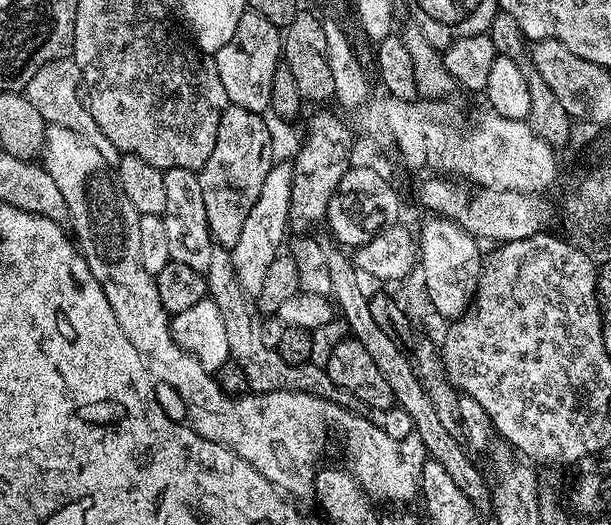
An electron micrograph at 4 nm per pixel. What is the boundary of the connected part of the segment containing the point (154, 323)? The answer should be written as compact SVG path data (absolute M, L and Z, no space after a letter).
M51 124L45 129L45 145L41 148L39 160L47 174L51 174L51 178L55 180L55 186L59 186L63 202L67 202L67 220L68 223L73 223L72 235L75 237L76 247L87 262L91 274L95 274L99 286L103 286L103 294L107 294L107 302L111 302L111 310L115 310L115 322L119 322L119 330L127 334L127 342L135 346L154 381L158 385L166 384L185 403L185 408L193 419L191 427L194 432L211 442L225 445L236 456L246 460L252 468L259 470L259 474L271 481L274 488L293 498L314 495L315 473L319 468L317 459L320 458L321 447L328 442L329 436L345 444L344 463L370 497L378 501L405 502L408 496L416 497L420 493L421 467L426 462L427 453L424 442L416 434L401 441L391 438L380 423L372 424L367 417L360 416L360 411L344 408L335 401L324 400L315 394L250 391L243 396L228 396L219 386L216 375L203 370L199 358L195 358L175 342L171 313L159 299L157 278L147 274L147 269L143 266L143 254L139 250L139 222L142 215L135 210L135 206L131 206L127 194L123 194L114 169L107 162L103 162L103 154L99 154L95 146L87 146L87 142L83 142L83 138L75 134L75 130Z

